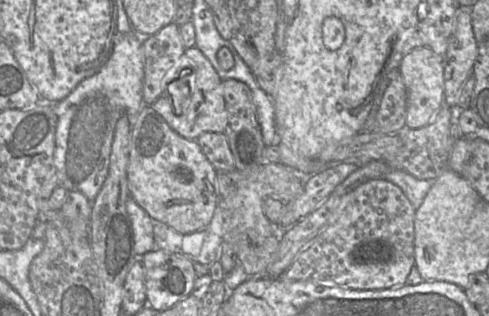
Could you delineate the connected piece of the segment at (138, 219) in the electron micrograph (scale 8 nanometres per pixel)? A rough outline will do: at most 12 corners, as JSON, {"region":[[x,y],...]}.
{"region":[[132,198],[126,202],[135,253],[155,249],[152,218]]}

